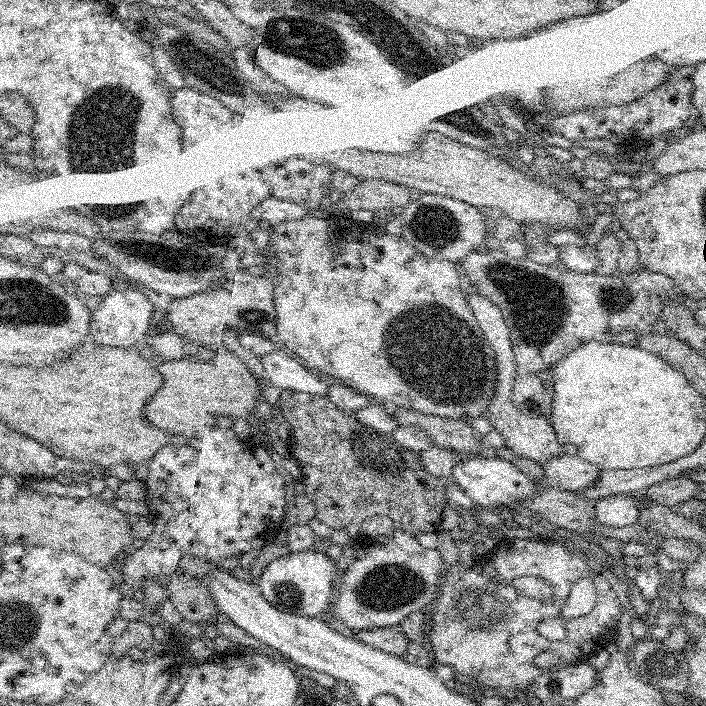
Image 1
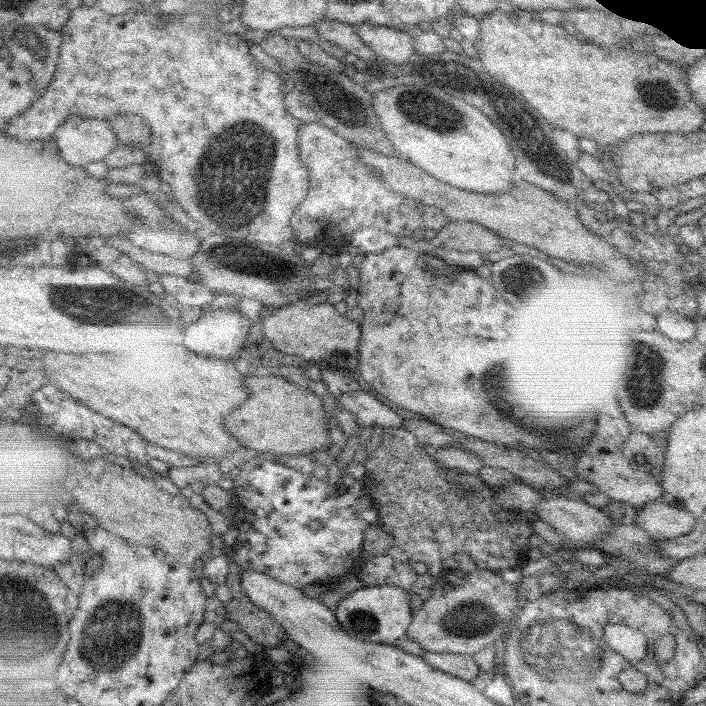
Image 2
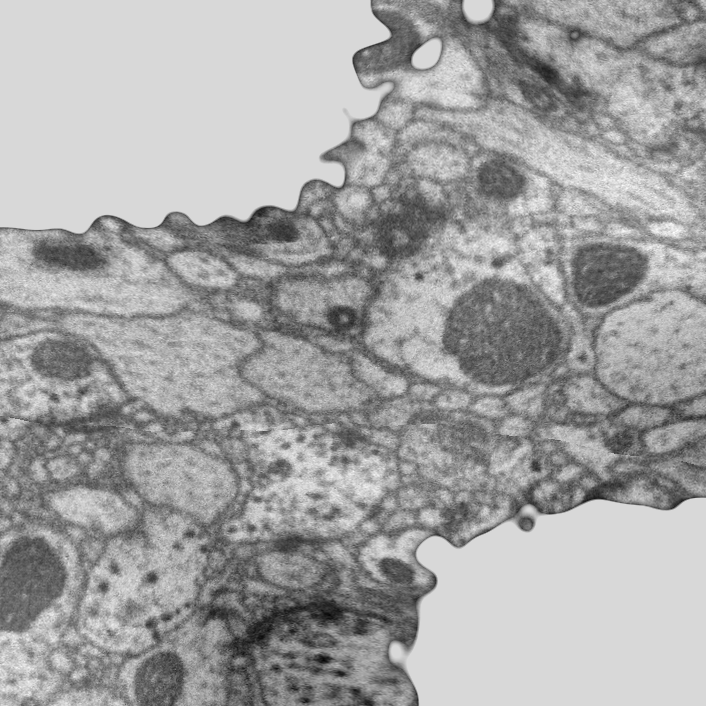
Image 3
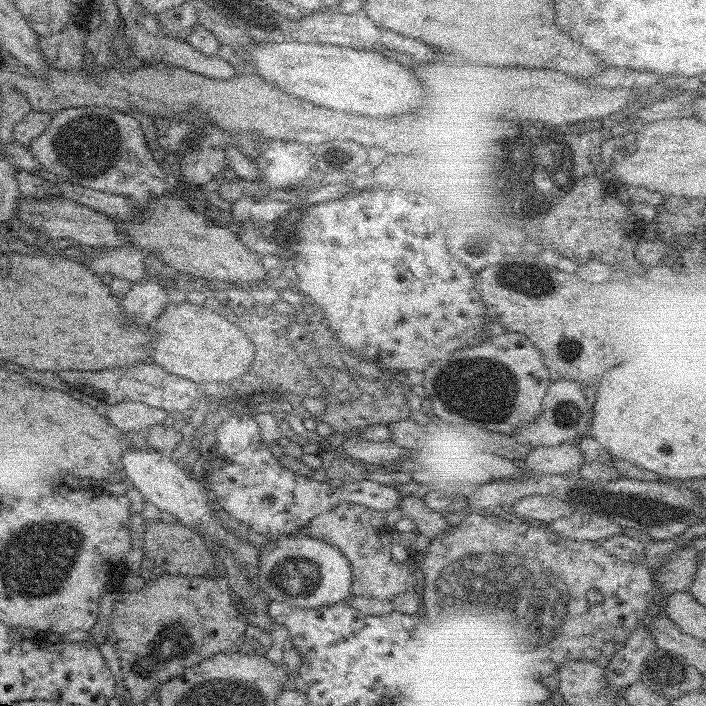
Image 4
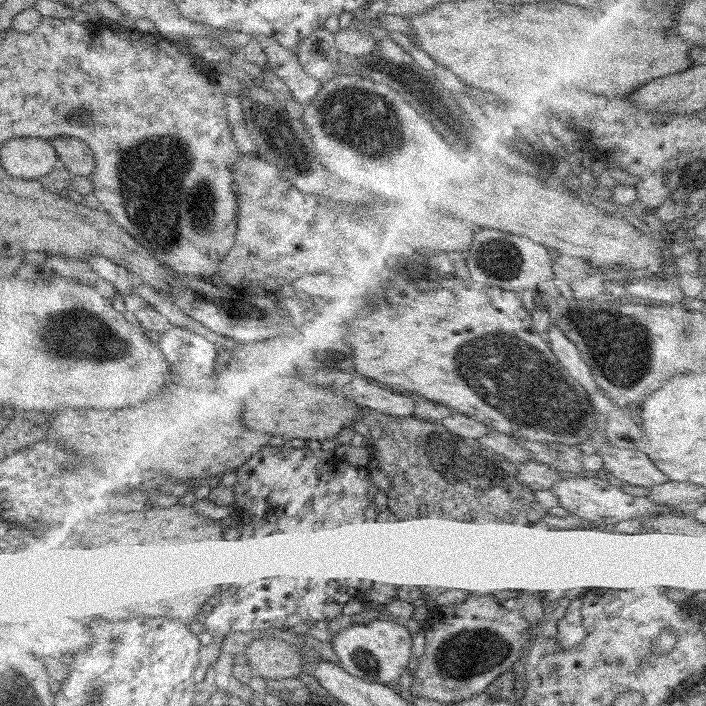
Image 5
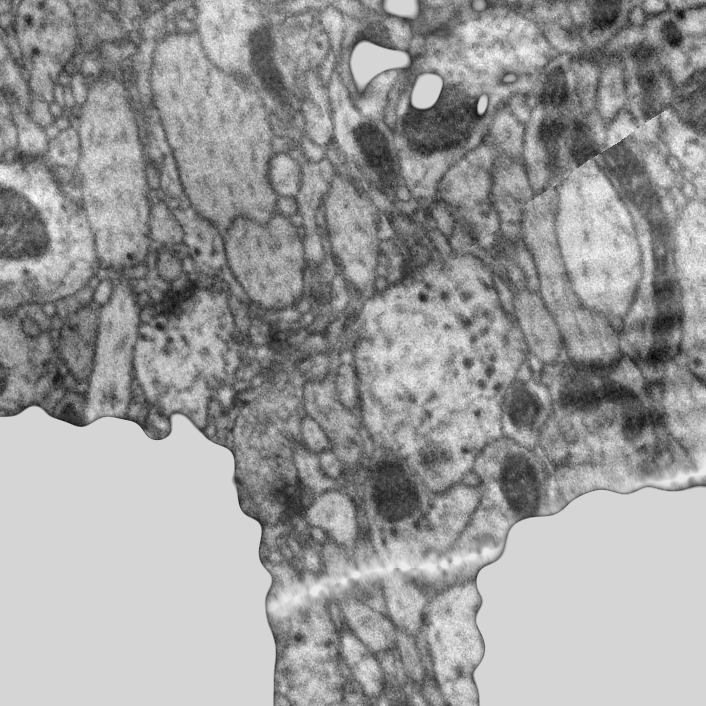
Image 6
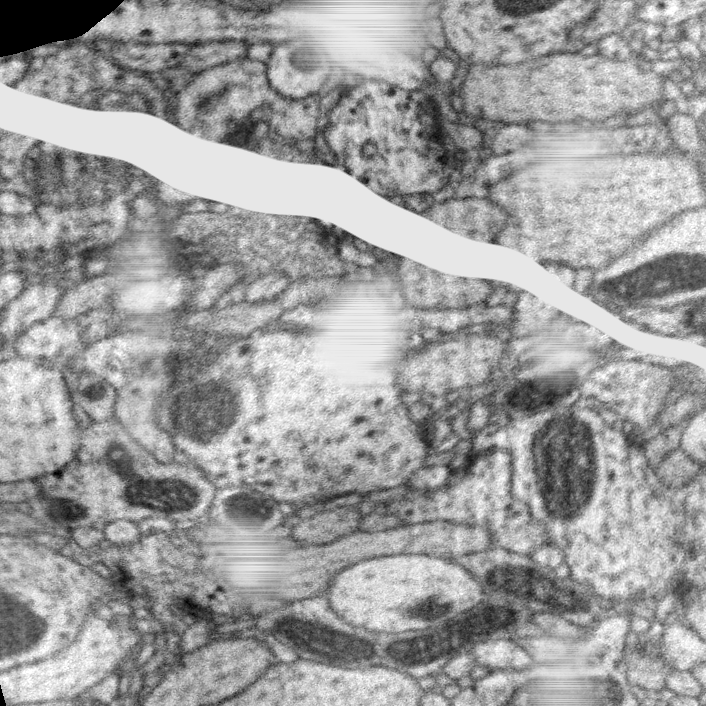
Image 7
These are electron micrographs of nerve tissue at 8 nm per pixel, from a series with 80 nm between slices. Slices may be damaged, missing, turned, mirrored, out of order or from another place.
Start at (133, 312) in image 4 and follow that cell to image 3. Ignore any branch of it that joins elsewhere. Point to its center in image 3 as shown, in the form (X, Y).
(204, 269)

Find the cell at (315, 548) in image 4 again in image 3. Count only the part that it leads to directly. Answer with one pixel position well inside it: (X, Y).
(405, 560)

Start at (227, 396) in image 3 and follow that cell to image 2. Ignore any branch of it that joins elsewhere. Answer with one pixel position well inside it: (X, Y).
(176, 399)

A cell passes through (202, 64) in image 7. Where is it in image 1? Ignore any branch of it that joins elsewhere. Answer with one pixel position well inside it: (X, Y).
(393, 641)

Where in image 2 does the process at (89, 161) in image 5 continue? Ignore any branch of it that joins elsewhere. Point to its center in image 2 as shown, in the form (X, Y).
(134, 133)

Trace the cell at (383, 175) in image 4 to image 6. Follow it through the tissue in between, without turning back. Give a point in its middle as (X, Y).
(537, 326)

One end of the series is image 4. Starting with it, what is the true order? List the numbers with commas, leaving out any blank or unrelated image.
4, 6, 7, 2, 1, 5, 3

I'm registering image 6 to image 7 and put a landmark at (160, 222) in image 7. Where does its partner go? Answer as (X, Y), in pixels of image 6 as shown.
(270, 545)

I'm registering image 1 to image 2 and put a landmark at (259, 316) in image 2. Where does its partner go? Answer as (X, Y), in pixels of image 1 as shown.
(151, 301)

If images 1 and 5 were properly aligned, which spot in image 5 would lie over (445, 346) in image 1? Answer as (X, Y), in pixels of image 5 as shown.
(518, 371)

